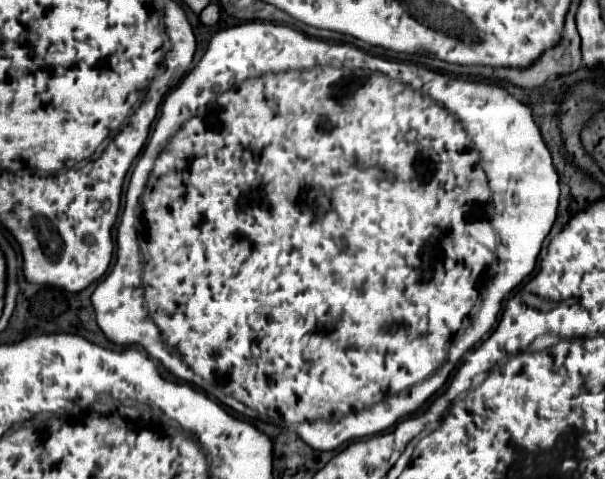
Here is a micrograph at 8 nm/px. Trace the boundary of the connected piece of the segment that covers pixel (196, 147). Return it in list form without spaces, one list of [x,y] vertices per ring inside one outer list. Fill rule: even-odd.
[[[249,21],[249,23],[243,23],[243,25],[237,25],[237,27],[229,27],[229,29],[225,29],[225,31],[219,31],[211,41],[209,41],[209,47],[207,47],[207,51],[205,51],[205,55],[203,55],[203,59],[189,71],[189,75],[185,75],[181,81],[179,81],[179,85],[175,87],[175,89],[171,89],[169,93],[167,93],[167,97],[163,99],[163,105],[161,105],[161,115],[159,115],[159,119],[157,119],[157,125],[155,125],[155,129],[153,129],[153,135],[151,135],[151,139],[149,139],[149,143],[145,145],[145,149],[143,149],[143,153],[141,153],[141,157],[139,157],[139,161],[137,161],[137,165],[135,165],[135,169],[133,169],[133,173],[131,173],[131,181],[129,181],[129,187],[127,187],[127,203],[125,203],[125,209],[123,209],[123,215],[121,215],[121,223],[119,223],[119,227],[117,227],[117,261],[115,261],[115,265],[113,265],[113,269],[105,275],[105,279],[95,287],[95,291],[93,291],[93,295],[91,295],[91,303],[93,303],[93,309],[95,309],[95,313],[97,313],[97,325],[101,327],[101,331],[105,333],[105,337],[111,341],[111,343],[115,343],[115,345],[143,345],[145,349],[147,349],[147,353],[153,357],[153,359],[159,359],[175,377],[179,377],[181,381],[187,381],[187,383],[191,383],[191,385],[197,385],[197,387],[201,387],[203,391],[207,391],[209,395],[215,395],[221,403],[225,403],[227,407],[231,407],[233,411],[237,411],[237,413],[241,413],[241,415],[247,415],[249,417],[249,411],[251,411],[251,417],[257,417],[257,415],[263,415],[263,417],[267,417],[269,421],[273,421],[273,423],[277,423],[277,425],[281,425],[281,427],[287,427],[287,429],[291,429],[291,431],[295,431],[309,447],[313,447],[313,449],[317,449],[317,451],[333,451],[333,449],[337,449],[339,445],[343,445],[343,443],[349,443],[349,441],[355,441],[355,439],[363,439],[363,437],[371,437],[371,435],[375,435],[375,433],[381,433],[381,431],[385,431],[385,429],[389,429],[393,423],[397,423],[403,415],[409,415],[409,413],[413,413],[413,411],[417,411],[435,391],[439,391],[445,383],[447,383],[447,379],[449,379],[449,375],[451,375],[451,371],[453,371],[453,367],[455,364],[460,362],[461,357],[463,357],[463,353],[467,351],[467,349],[471,349],[473,347],[473,343],[477,343],[489,329],[491,329],[491,325],[495,323],[495,319],[497,319],[497,313],[499,313],[499,307],[501,307],[501,301],[503,301],[503,297],[507,297],[513,289],[535,269],[535,263],[537,263],[537,257],[539,257],[539,251],[541,251],[541,245],[543,245],[543,241],[545,241],[545,237],[549,235],[549,231],[551,231],[551,227],[553,227],[553,223],[555,223],[555,217],[557,217],[557,201],[559,201],[559,183],[557,183],[557,171],[555,171],[555,167],[553,167],[553,159],[551,159],[551,151],[547,149],[547,145],[545,145],[545,141],[543,141],[543,137],[541,137],[541,131],[539,131],[539,127],[535,125],[535,121],[533,121],[533,115],[531,115],[531,109],[527,107],[527,105],[523,105],[523,103],[519,103],[513,95],[509,95],[505,89],[501,89],[499,85],[493,85],[493,83],[479,83],[479,81],[471,81],[471,79],[455,79],[455,77],[450,77],[450,75],[438,71],[429,70],[424,68],[420,65],[410,62],[409,63],[398,63],[393,60],[379,58],[376,55],[371,55],[371,53],[367,53],[354,45],[345,44],[345,43],[325,43],[325,41],[315,41],[315,39],[309,39],[309,37],[305,37],[303,33],[299,33],[299,31],[295,31],[295,29],[291,29],[291,27],[287,27],[287,25],[277,25],[277,23],[259,23],[259,21]],[[483,157],[483,161],[485,161],[485,171],[483,167],[479,164],[479,158]],[[205,193],[211,193],[211,197],[207,197]],[[141,199],[141,227],[139,227],[139,231],[137,231],[137,235],[135,235],[135,217],[137,217],[137,201]],[[497,255],[499,255],[499,271],[497,269],[487,269],[489,265],[493,265],[495,263],[495,259],[497,259]],[[485,289],[487,289],[487,293],[491,293],[493,295],[493,299],[491,299],[491,295],[489,295],[489,301],[485,301],[485,305],[483,305],[483,295],[485,295]],[[151,317],[153,317],[153,323],[159,327],[157,331],[151,331]]]

